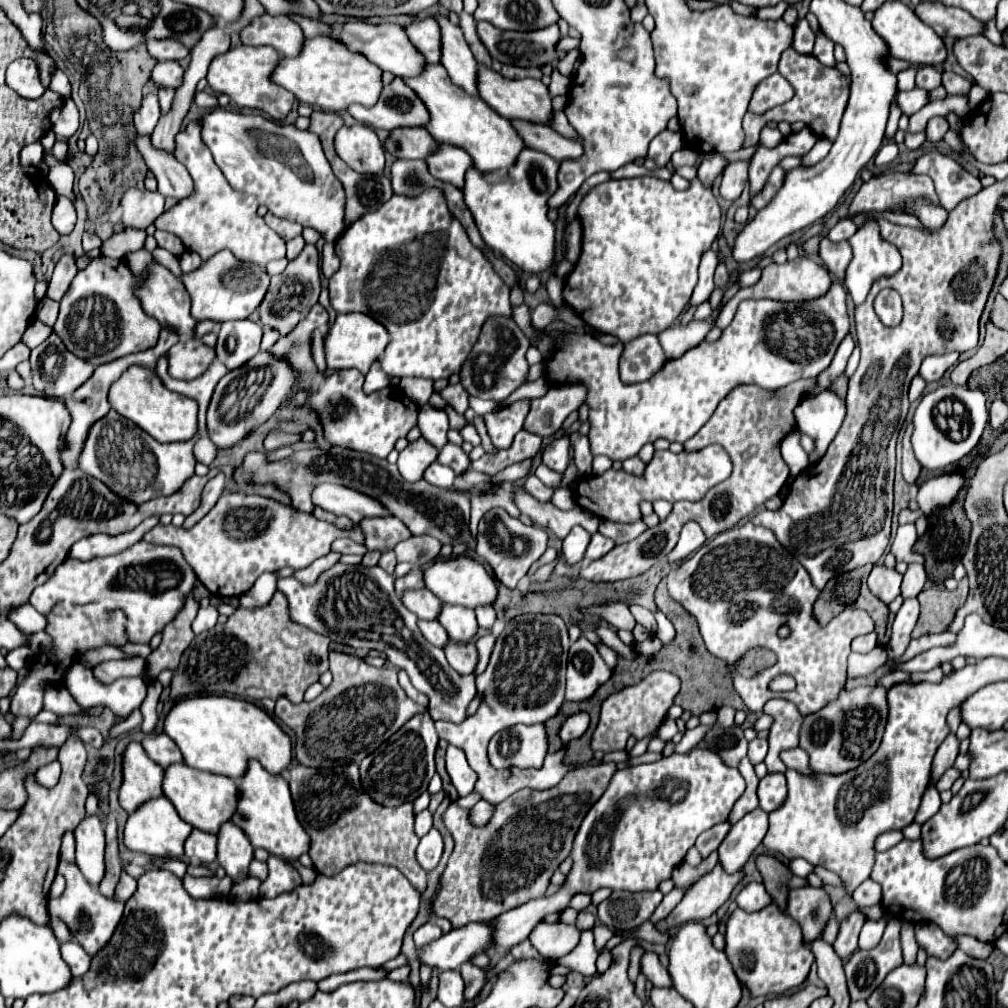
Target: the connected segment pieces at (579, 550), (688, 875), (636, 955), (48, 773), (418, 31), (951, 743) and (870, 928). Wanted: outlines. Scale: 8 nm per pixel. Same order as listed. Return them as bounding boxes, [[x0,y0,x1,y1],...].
[[563,527,591,565],[671,850,718,890],[629,946,644,983],[35,761,61,787],[405,19,441,63],[931,735,959,785],[859,914,890,949]]

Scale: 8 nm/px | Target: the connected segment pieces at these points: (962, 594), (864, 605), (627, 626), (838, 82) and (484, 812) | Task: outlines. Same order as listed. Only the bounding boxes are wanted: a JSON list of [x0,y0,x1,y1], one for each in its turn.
[[913,579,969,637],[813,565,889,645],[587,603,635,631],[743,49,849,148],[469,799,495,827]]

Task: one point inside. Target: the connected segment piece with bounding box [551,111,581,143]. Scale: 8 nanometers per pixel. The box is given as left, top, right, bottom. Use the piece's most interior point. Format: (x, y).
(560, 124)

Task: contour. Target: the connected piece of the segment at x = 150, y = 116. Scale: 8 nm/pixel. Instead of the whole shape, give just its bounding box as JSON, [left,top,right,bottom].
[135,93,161,135]

